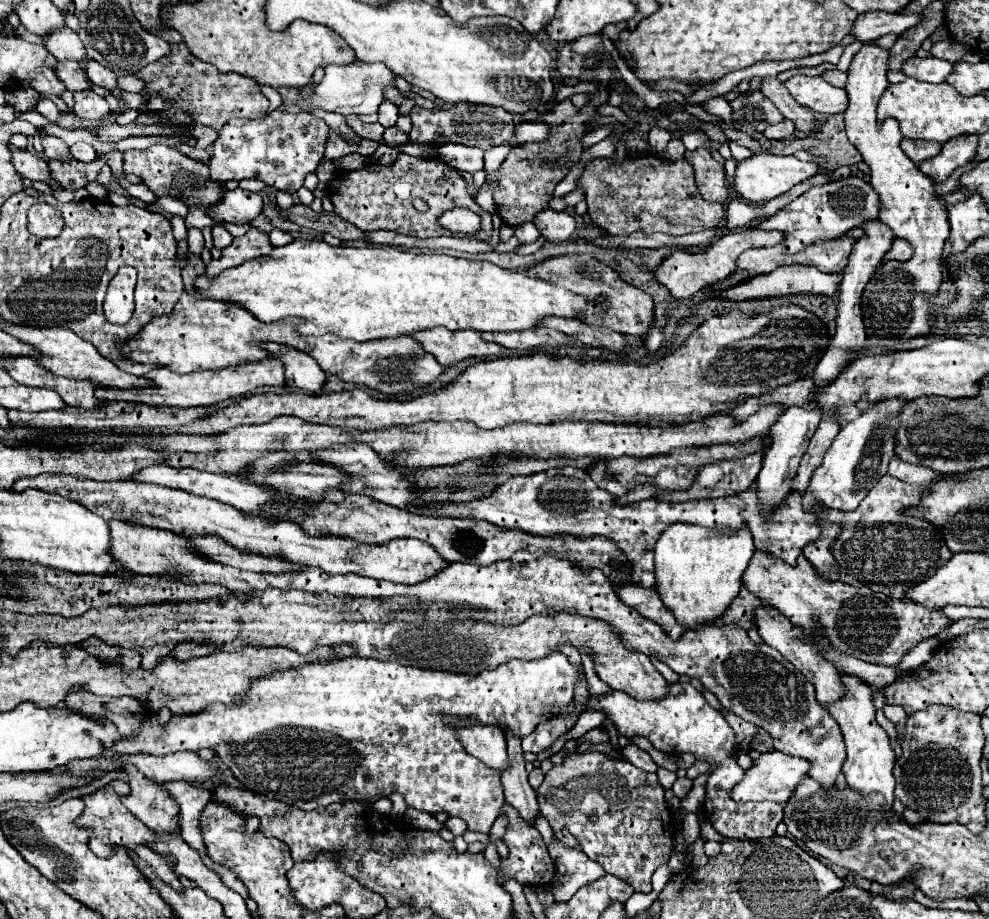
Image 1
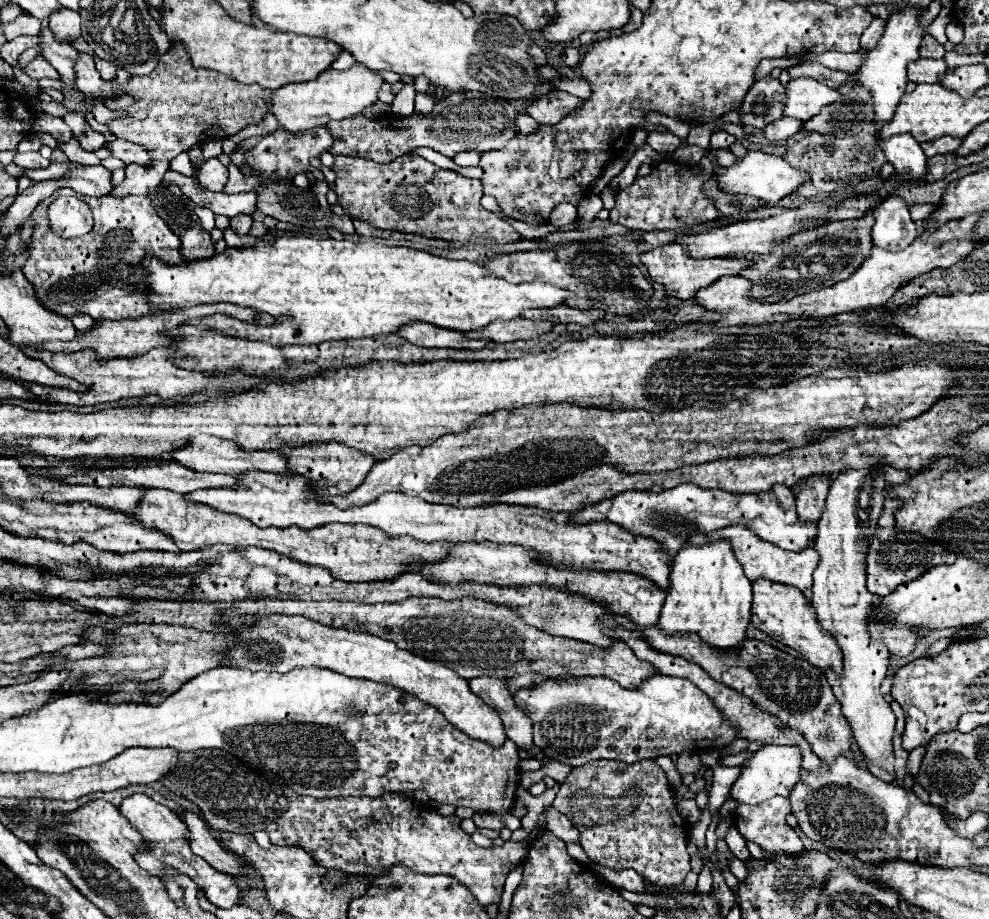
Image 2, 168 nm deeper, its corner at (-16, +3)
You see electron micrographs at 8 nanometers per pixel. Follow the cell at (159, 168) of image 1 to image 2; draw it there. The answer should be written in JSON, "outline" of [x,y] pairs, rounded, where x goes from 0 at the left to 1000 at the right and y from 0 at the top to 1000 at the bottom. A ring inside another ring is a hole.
{"outline":[[[115,151],[115,153],[107,153],[105,158],[115,171],[123,173],[127,180],[131,177],[138,177],[138,180],[148,180],[148,177],[154,177],[152,171],[150,171],[150,164],[138,156],[129,156],[125,151]]]}

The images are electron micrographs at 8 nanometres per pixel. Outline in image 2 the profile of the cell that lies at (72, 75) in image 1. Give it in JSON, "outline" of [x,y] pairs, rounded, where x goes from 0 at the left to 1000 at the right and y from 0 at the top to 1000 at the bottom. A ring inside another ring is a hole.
{"outline":[[[49,29],[40,32],[38,40],[40,40],[40,60],[61,79],[61,86],[65,90],[77,90],[75,69],[79,64],[79,55],[67,45],[57,42]]]}

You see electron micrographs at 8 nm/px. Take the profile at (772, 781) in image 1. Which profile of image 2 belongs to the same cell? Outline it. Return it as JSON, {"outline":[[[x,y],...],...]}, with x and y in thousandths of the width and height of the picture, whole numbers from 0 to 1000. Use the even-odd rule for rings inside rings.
{"outline":[[[770,811],[764,819],[760,819],[760,824],[756,828],[752,828],[748,832],[750,839],[738,859],[738,869],[764,876],[783,865],[797,867],[803,852],[807,852],[807,848],[809,848],[809,826],[811,826],[811,822],[809,822],[809,815],[805,815],[805,813]]]}

